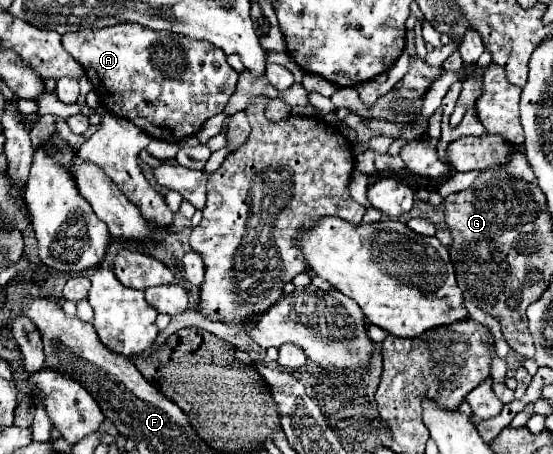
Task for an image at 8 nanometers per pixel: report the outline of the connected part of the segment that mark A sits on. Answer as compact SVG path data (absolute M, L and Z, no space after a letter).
M119 23L113 27L85 29L63 35L63 47L87 69L85 73L93 83L93 89L99 93L103 107L117 117L133 121L145 133L167 141L179 141L197 133L209 117L221 113L233 95L239 77L239 73L227 63L225 53L209 45L209 41L195 41L179 33L145 29L137 23Z

